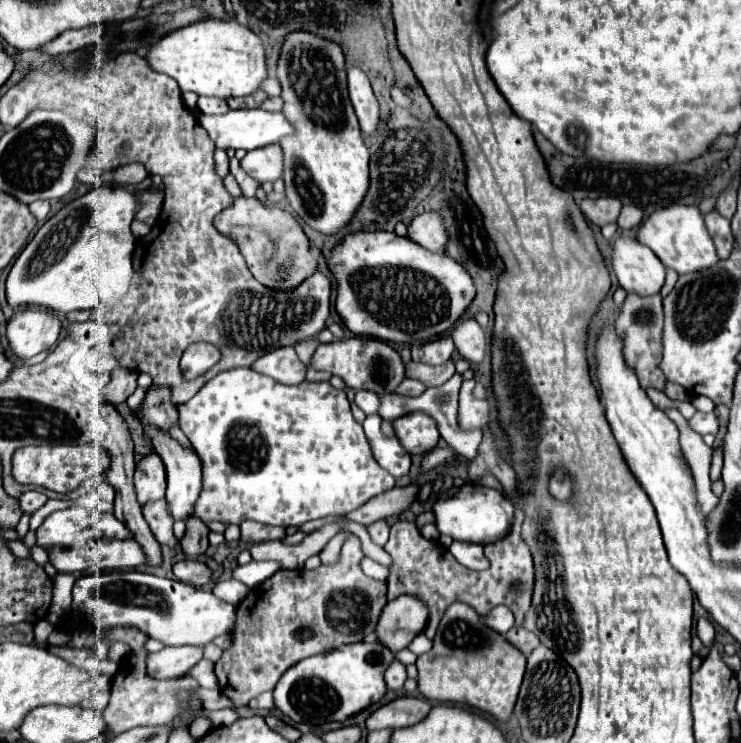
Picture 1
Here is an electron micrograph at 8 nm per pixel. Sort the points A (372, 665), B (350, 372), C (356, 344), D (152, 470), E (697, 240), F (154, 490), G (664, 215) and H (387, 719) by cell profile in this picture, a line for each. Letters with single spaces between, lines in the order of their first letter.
A
B C
D F
E G
H

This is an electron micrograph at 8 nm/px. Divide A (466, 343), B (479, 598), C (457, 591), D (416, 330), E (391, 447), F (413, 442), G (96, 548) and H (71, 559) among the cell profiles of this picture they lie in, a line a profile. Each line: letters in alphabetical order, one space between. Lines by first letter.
A
B C
D
E
F
G
H

